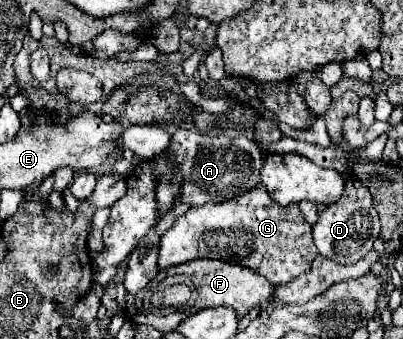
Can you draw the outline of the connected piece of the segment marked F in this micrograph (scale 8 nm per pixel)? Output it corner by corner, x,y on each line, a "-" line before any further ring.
194,259
194,261
188,261
188,263
176,265
168,271
164,271
164,277
166,275
178,275
178,273
190,275
192,285
198,291
198,299
194,303
196,311
202,311
202,309
208,309
208,307
232,307
236,311
238,319
246,317
252,307
262,307
262,305
270,303
272,295
274,295
274,289
276,289
266,277
258,275
256,271
252,271
248,267
242,267
238,263
218,261
218,259

